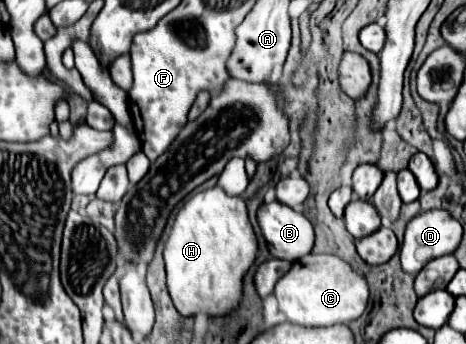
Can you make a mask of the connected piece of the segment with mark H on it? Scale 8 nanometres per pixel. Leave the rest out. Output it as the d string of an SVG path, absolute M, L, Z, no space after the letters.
M221 187L203 189L179 209L169 239L165 241L163 259L167 269L167 289L169 295L181 315L195 315L195 313L207 313L207 315L225 315L231 313L241 297L241 279L245 271L253 265L257 257L257 241L253 227L247 219L247 207L243 197L231 197Z

